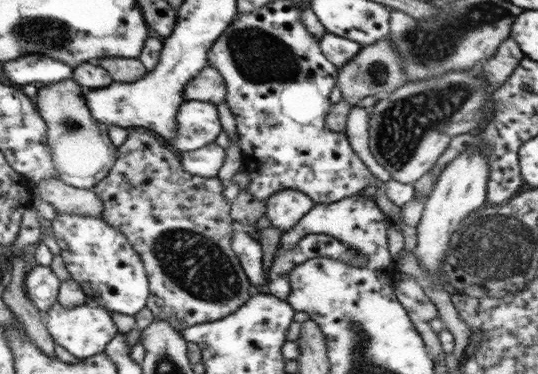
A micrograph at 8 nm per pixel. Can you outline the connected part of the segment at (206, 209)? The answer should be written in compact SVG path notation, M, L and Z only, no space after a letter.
M132 129L118 147L118 159L108 177L92 188L104 205L101 218L127 237L140 255L150 289L147 307L154 319L166 321L180 331L223 319L251 297L250 280L231 248L233 219L224 186L218 177L205 178L185 171L179 153L153 131Z

